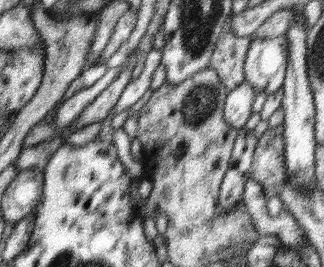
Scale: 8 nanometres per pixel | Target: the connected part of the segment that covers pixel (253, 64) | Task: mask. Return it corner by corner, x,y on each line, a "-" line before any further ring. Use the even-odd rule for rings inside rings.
284,35
273,38
253,37
244,60
245,81
267,95
279,90
287,72
287,47

